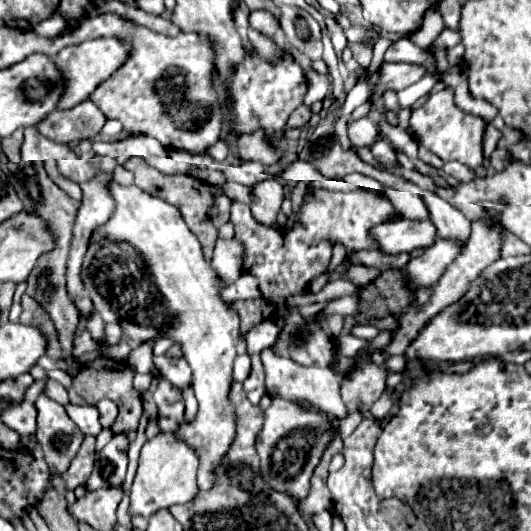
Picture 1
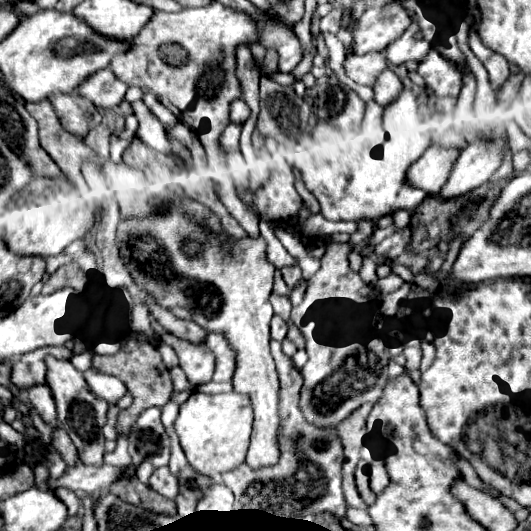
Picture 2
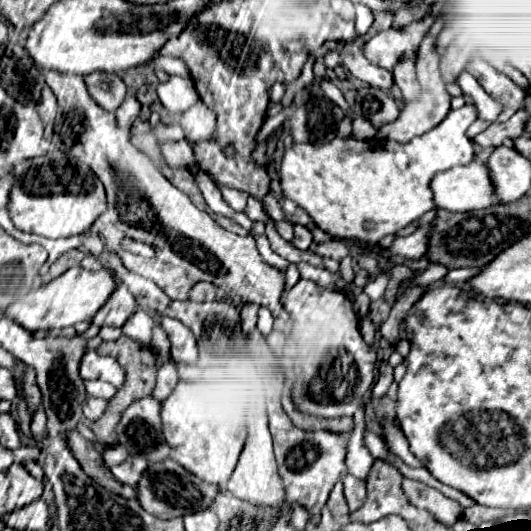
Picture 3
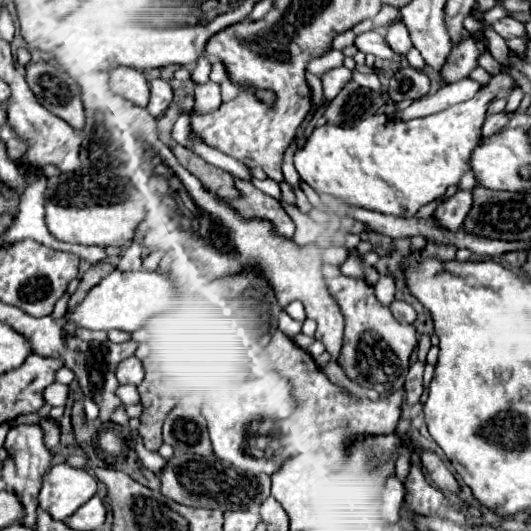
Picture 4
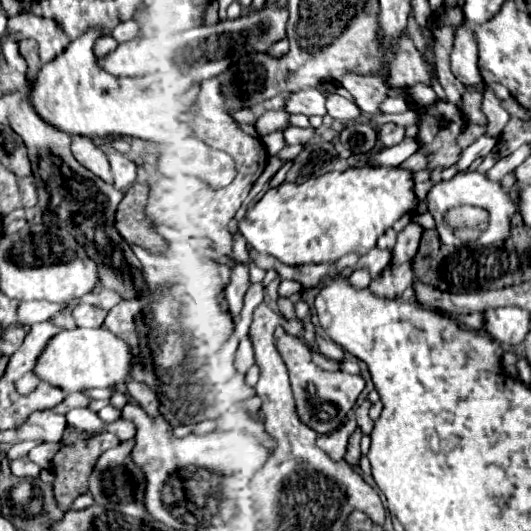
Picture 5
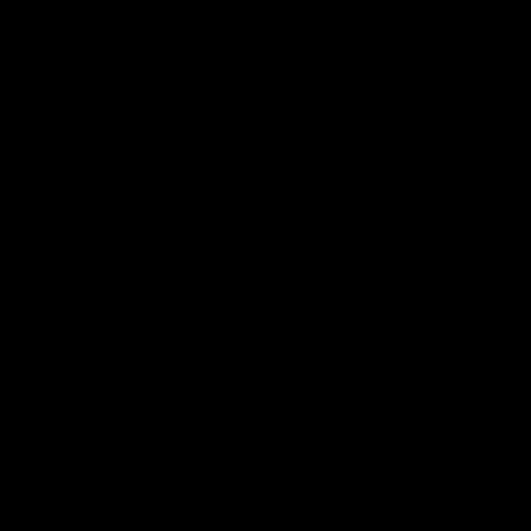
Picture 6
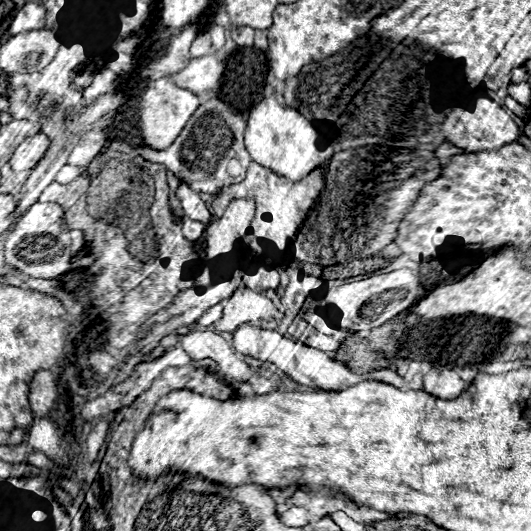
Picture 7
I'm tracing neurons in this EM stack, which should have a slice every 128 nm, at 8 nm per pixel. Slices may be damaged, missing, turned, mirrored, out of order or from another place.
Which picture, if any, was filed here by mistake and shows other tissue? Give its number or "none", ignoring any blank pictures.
7

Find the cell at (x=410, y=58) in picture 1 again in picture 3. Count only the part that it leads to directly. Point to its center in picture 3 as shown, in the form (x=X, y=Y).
(x=498, y=86)

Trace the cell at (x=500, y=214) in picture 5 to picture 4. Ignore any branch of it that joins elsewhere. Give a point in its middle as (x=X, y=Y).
(x=496, y=161)

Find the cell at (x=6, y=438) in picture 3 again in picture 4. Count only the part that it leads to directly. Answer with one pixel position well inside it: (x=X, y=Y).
(x=51, y=428)

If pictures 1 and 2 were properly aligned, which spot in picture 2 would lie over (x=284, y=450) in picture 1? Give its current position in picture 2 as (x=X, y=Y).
(x=314, y=402)

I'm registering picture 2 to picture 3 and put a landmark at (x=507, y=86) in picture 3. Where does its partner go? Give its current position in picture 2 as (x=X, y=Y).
(x=481, y=63)

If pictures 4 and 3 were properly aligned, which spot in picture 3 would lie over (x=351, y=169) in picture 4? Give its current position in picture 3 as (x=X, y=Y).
(x=331, y=194)

